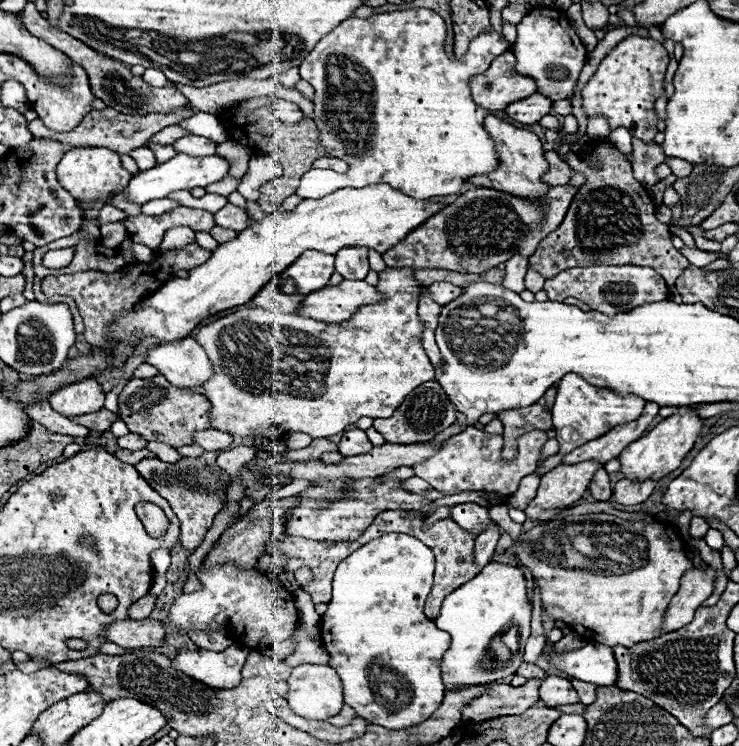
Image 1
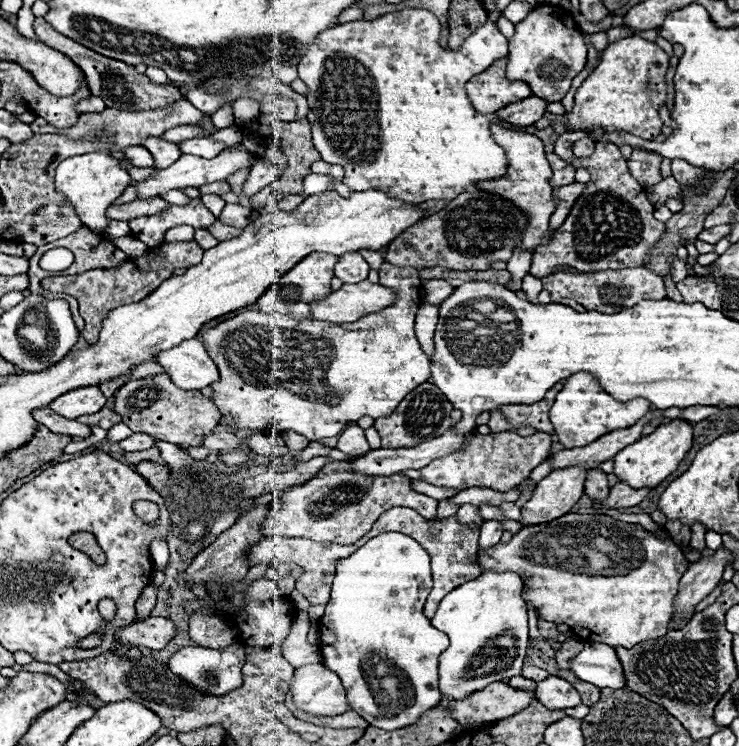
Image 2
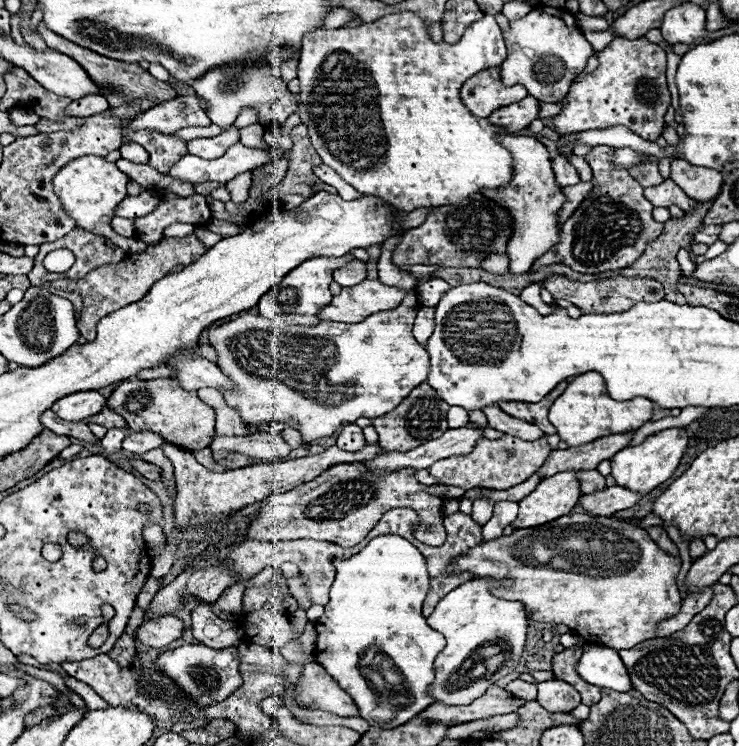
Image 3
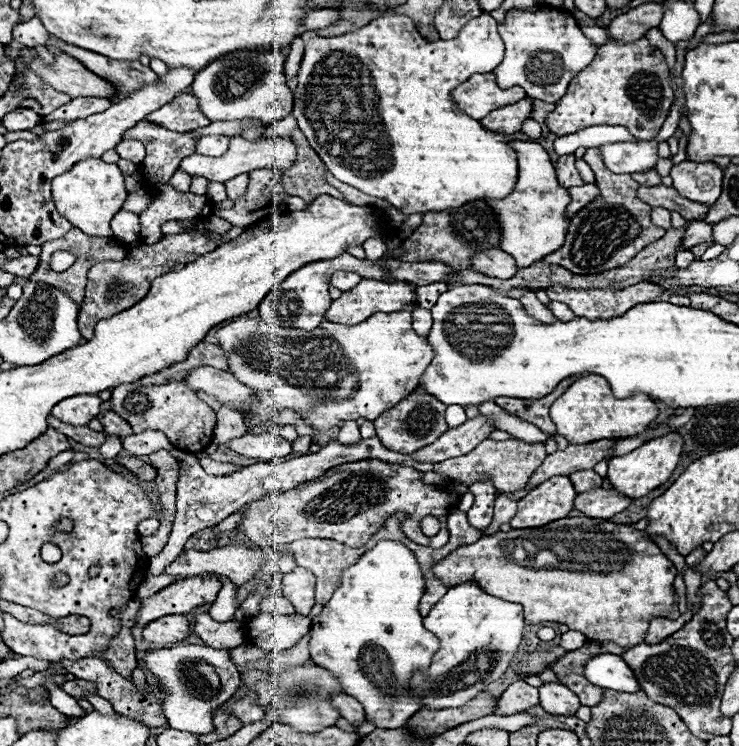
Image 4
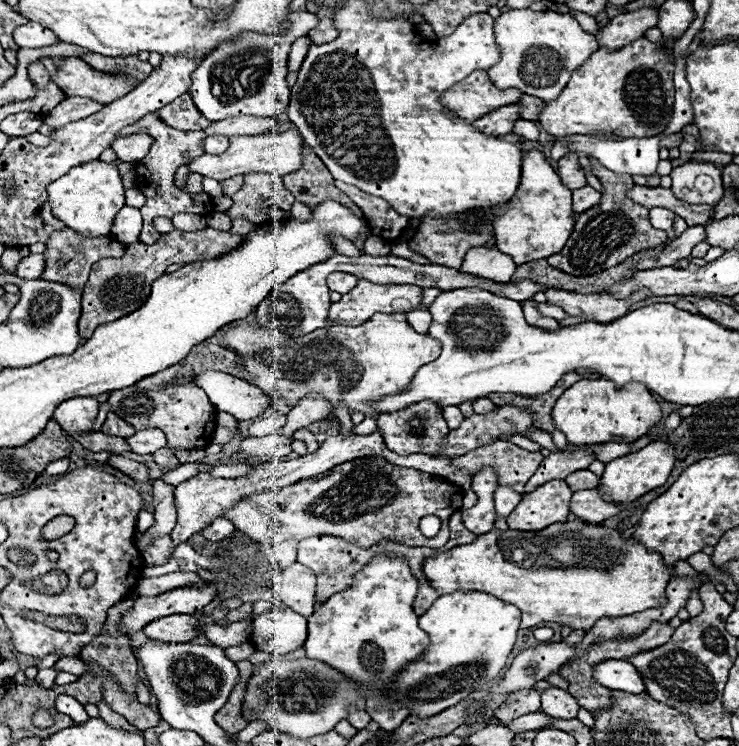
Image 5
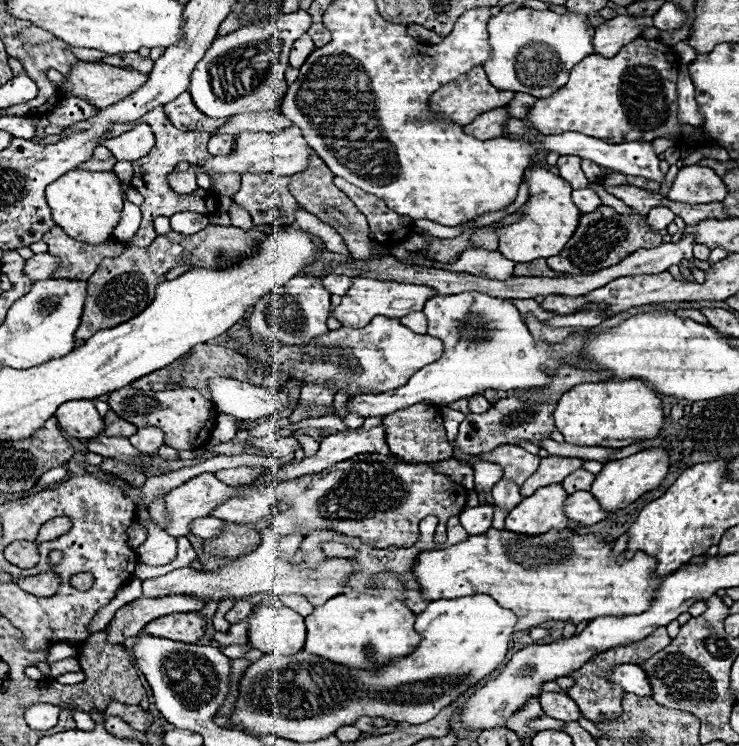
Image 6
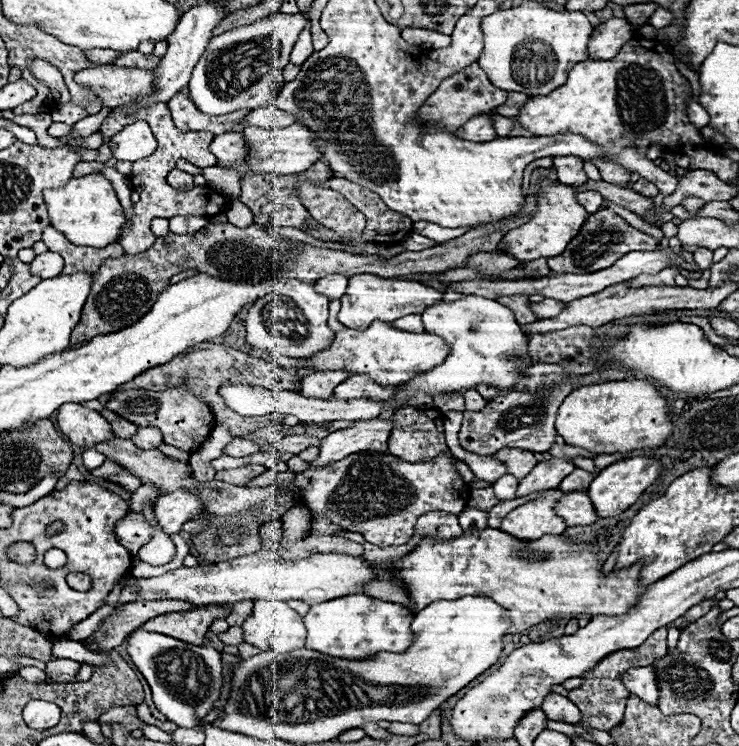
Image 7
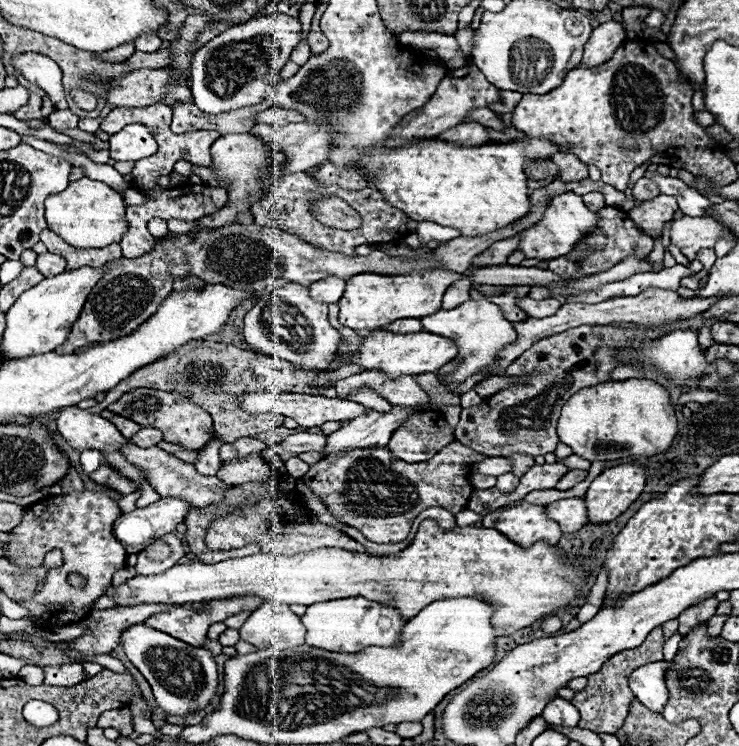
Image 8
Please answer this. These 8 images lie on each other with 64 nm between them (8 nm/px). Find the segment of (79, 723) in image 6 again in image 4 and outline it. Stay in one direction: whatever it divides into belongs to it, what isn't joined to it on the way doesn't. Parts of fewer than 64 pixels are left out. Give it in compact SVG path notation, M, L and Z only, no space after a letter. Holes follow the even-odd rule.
M57 685L56 688L50 690L50 702L61 713L68 717L80 719L85 716L85 712L78 705L77 700L72 696L66 694Z

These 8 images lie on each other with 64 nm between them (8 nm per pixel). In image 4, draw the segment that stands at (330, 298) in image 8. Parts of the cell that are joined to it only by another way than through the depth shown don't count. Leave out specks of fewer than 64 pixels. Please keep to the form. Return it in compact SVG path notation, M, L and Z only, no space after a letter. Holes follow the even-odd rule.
M336 272L336 274L332 274L332 286L336 286L338 290L350 290L352 286L356 286L356 282L360 282L362 280L362 276L360 274L356 274L356 272Z

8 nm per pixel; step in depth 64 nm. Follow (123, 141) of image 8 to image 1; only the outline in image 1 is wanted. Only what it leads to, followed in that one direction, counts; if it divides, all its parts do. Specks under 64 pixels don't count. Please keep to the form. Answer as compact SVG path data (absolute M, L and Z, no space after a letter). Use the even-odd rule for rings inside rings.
M140 148L140 150L132 150L132 154L130 154L134 160L136 160L136 164L140 166L140 170L148 170L148 168L152 168L152 150L150 148Z

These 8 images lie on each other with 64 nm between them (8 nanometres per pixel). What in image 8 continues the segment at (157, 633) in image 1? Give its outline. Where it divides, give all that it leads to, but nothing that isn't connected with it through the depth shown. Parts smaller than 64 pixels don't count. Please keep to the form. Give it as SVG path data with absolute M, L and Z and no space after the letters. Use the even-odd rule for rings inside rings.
M228 598L228 600L212 600L212 602L202 602L202 604L184 604L184 606L176 606L176 610L154 614L154 618L148 618L144 622L144 626L166 632L166 634L170 634L170 636L174 636L186 644L202 646L206 640L206 632L212 624L224 622L226 618L230 618L242 610L254 610L262 602L264 602L262 598Z

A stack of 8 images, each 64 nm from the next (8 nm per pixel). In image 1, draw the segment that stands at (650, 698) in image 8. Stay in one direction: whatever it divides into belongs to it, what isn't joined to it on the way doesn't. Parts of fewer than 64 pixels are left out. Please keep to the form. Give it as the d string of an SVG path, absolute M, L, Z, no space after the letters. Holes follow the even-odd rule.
M548 642L546 660L552 662L554 668L588 684L614 686L616 682L616 660L612 658L612 648L604 644L588 644L578 650L558 652L556 646Z

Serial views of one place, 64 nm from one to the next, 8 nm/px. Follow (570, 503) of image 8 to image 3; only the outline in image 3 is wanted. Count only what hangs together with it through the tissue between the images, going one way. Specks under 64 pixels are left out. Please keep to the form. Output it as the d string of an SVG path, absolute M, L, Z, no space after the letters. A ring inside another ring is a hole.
M610 486L596 494L582 494L580 506L586 508L592 516L612 516L618 510L632 508L636 502L640 502L642 494L636 494L624 486Z

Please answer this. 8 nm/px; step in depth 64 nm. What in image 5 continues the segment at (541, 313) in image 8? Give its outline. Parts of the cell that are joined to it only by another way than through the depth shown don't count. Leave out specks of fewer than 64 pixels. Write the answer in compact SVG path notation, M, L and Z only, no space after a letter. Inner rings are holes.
M560 288L546 290L548 304L558 304L570 316L584 316L596 322L610 322L614 318L620 318L630 310L632 304L650 296L652 294L648 288L640 288L622 300L614 298L612 294L576 294L576 292L568 292Z

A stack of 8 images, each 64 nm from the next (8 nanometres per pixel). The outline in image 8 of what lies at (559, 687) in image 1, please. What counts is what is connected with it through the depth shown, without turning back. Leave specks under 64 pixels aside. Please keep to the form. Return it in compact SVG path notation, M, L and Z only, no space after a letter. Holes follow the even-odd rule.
M556 696L546 704L542 716L548 724L560 724L560 726L578 726L580 722L580 712L560 696Z

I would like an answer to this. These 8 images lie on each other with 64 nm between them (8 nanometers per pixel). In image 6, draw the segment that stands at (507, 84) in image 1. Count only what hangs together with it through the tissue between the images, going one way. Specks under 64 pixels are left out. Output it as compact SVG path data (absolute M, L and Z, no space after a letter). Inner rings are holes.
M476 66L476 70L470 70L468 74L458 78L456 82L450 82L448 86L442 86L440 92L432 94L432 110L436 110L442 118L452 118L452 122L464 122L464 126L466 126L476 116L480 116L484 112L490 112L494 108L506 106L508 102L512 102L514 94L516 92L512 92L512 90L498 90L498 88L494 88L488 82L486 72L480 66Z

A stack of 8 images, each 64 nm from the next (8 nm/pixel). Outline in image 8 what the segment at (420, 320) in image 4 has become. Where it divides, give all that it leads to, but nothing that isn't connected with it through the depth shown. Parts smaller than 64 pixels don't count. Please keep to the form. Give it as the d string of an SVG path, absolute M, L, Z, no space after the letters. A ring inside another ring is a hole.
M402 318L402 320L396 320L396 322L388 324L388 330L396 332L396 334L420 332L422 330L422 324L420 324L420 318Z

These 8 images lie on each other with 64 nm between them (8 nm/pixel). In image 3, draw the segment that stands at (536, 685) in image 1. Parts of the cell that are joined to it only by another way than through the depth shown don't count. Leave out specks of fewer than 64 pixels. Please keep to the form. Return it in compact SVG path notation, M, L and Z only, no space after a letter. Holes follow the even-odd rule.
M492 684L480 698L476 698L472 704L466 706L444 706L444 704L432 704L428 710L420 712L424 718L436 718L442 722L448 722L452 726L464 724L464 722L474 722L480 718L492 718L500 714L510 714L516 712L524 700L512 696L508 690Z

